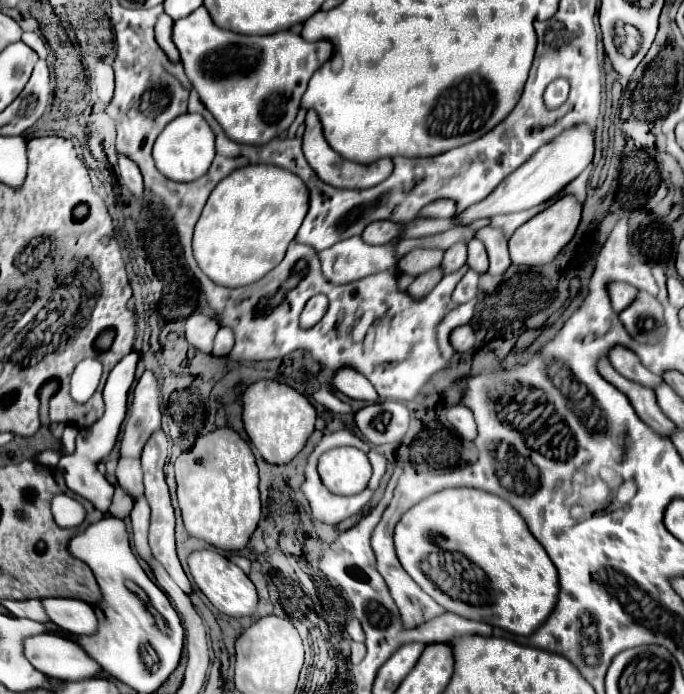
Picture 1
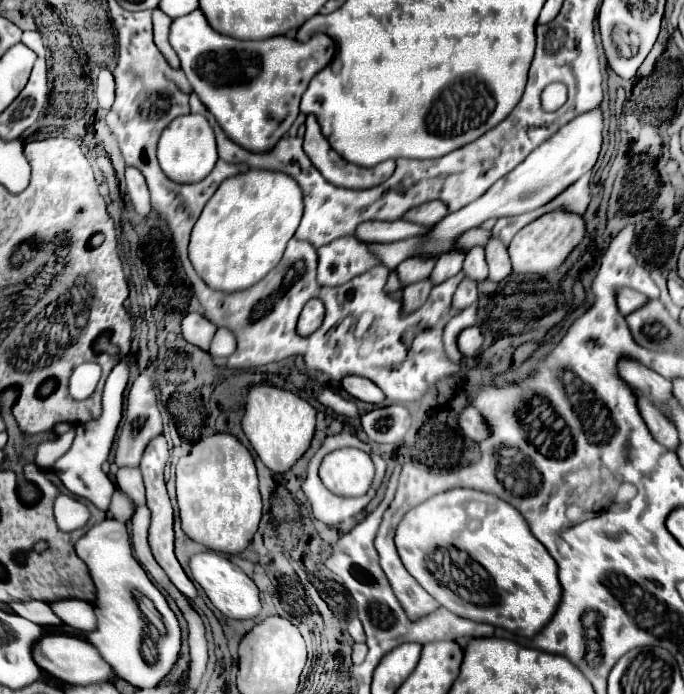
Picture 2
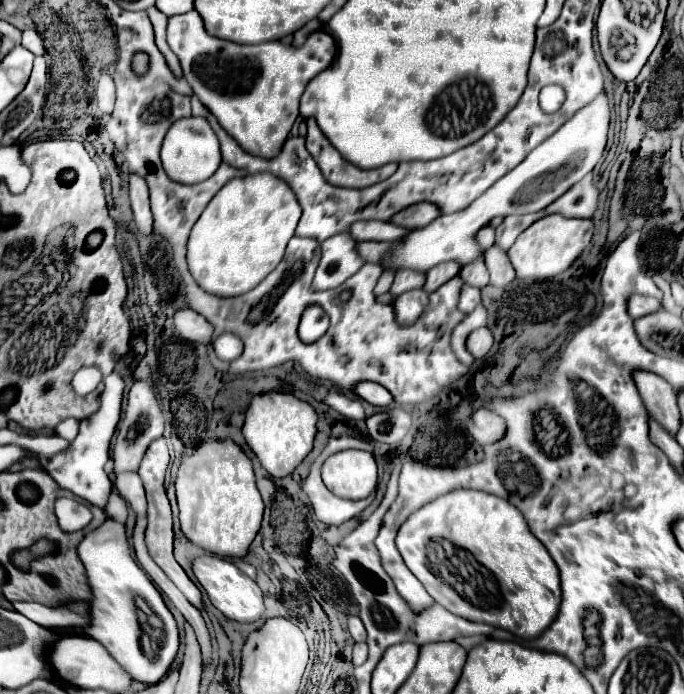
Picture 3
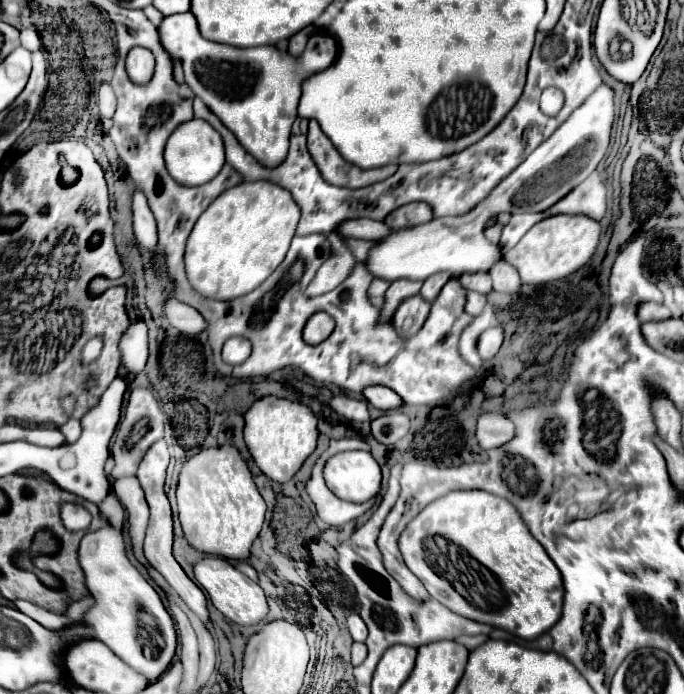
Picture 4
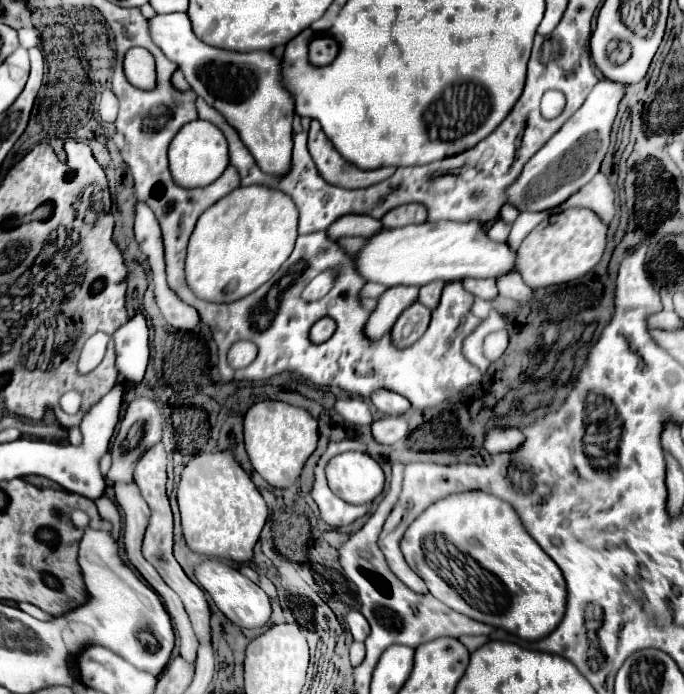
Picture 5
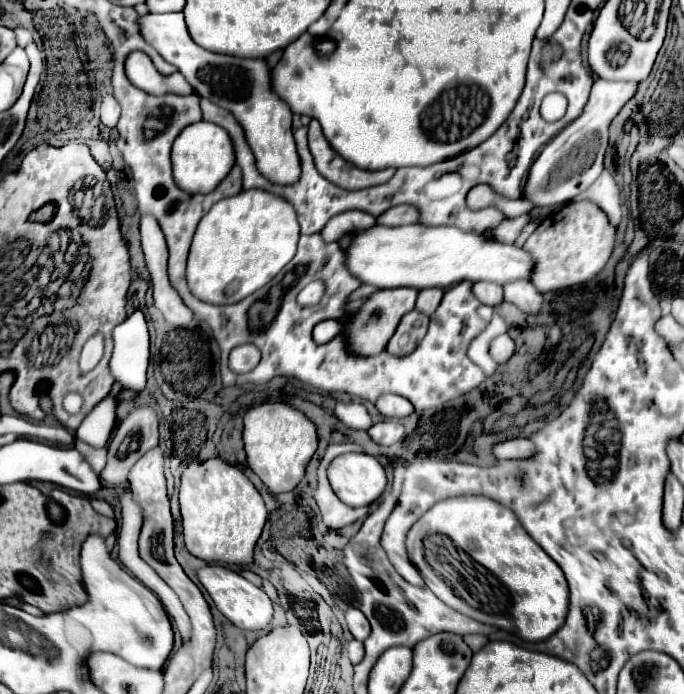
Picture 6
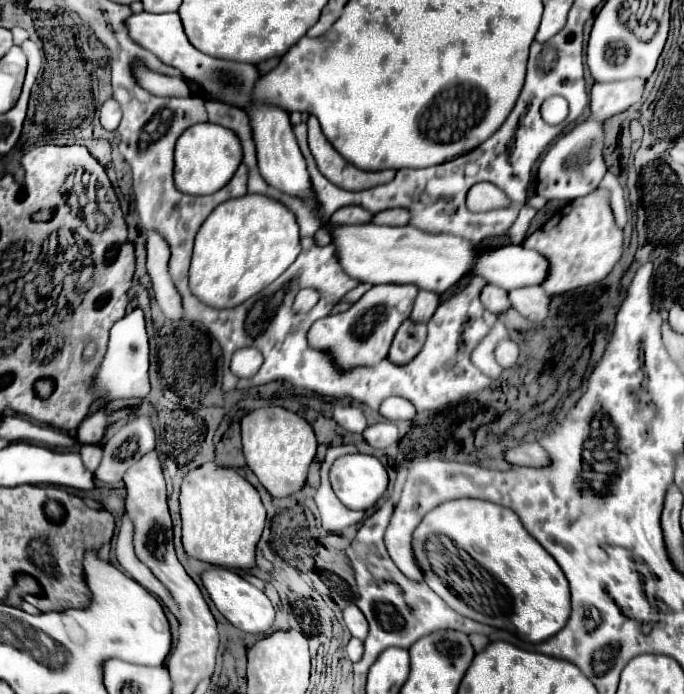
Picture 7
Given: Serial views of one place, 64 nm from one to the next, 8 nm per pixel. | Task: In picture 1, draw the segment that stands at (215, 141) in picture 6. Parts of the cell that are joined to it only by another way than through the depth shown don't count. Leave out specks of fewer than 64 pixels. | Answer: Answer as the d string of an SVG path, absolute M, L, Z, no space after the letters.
M182 114L174 118L158 136L154 144L154 162L156 168L174 182L194 182L204 176L216 156L214 150L214 132L208 122L198 114Z

